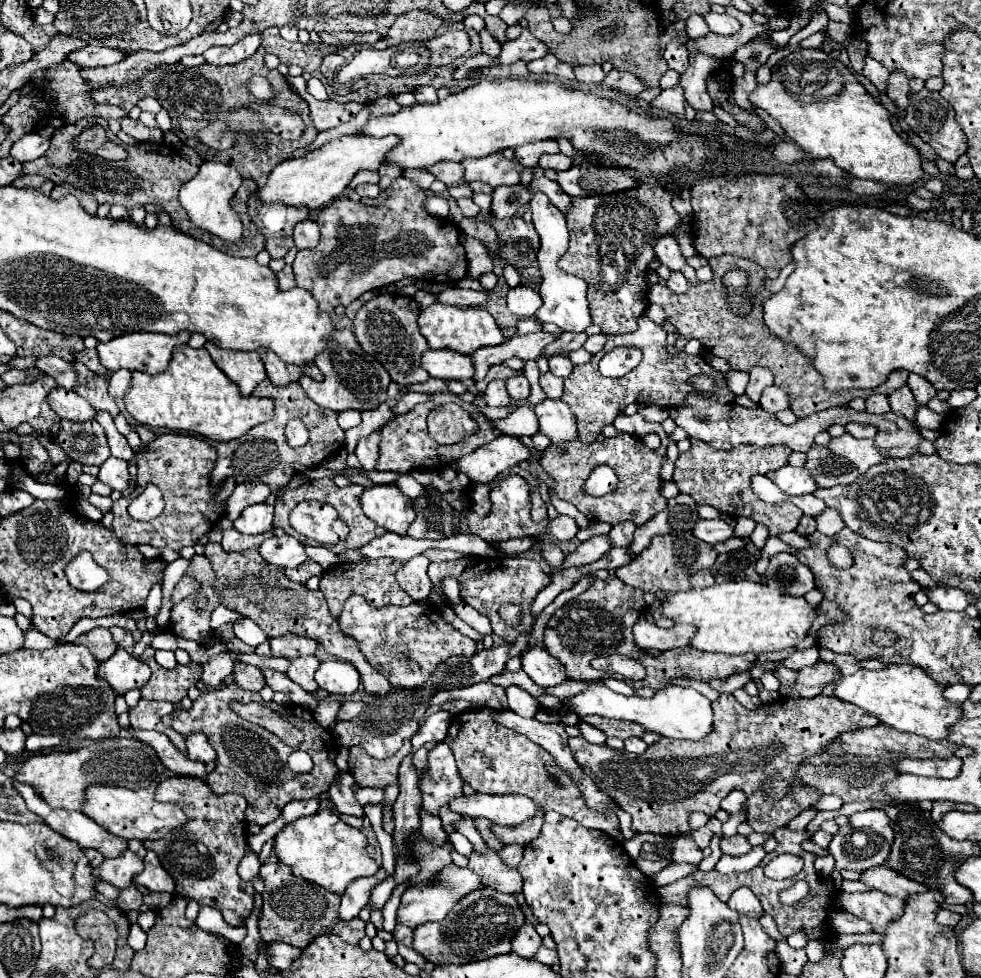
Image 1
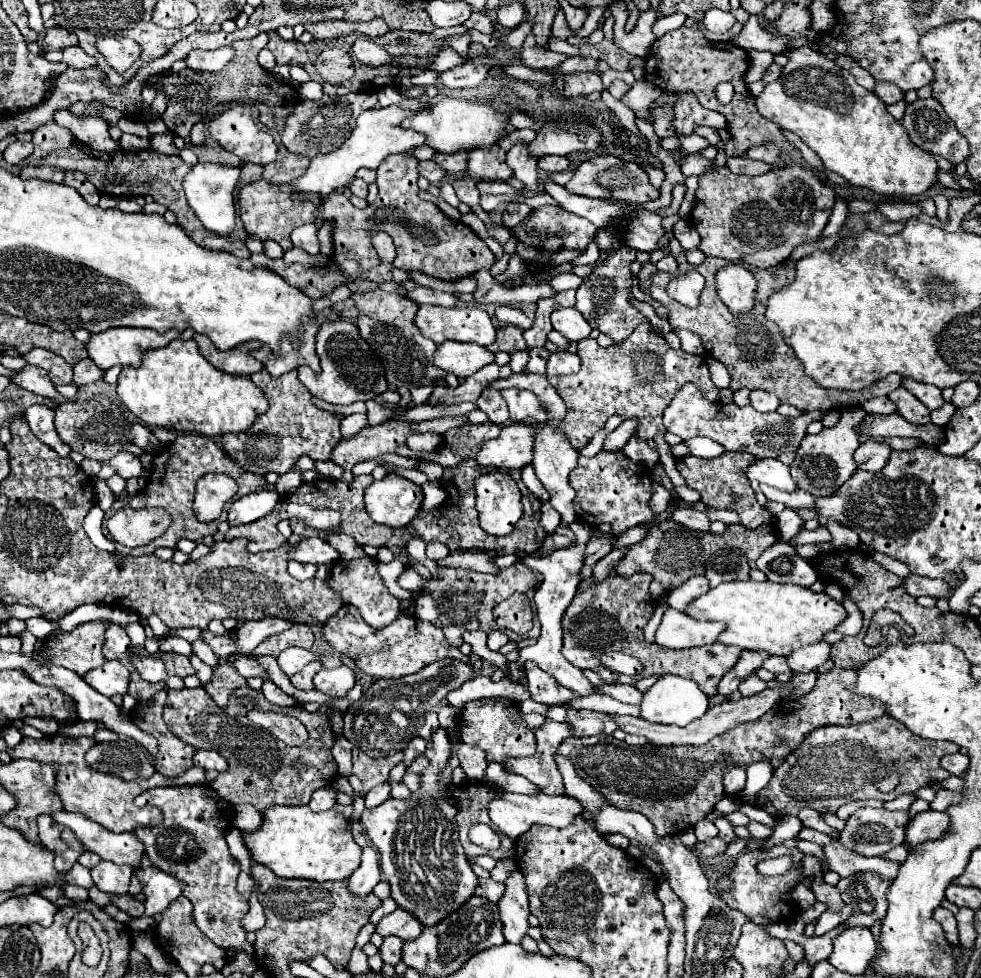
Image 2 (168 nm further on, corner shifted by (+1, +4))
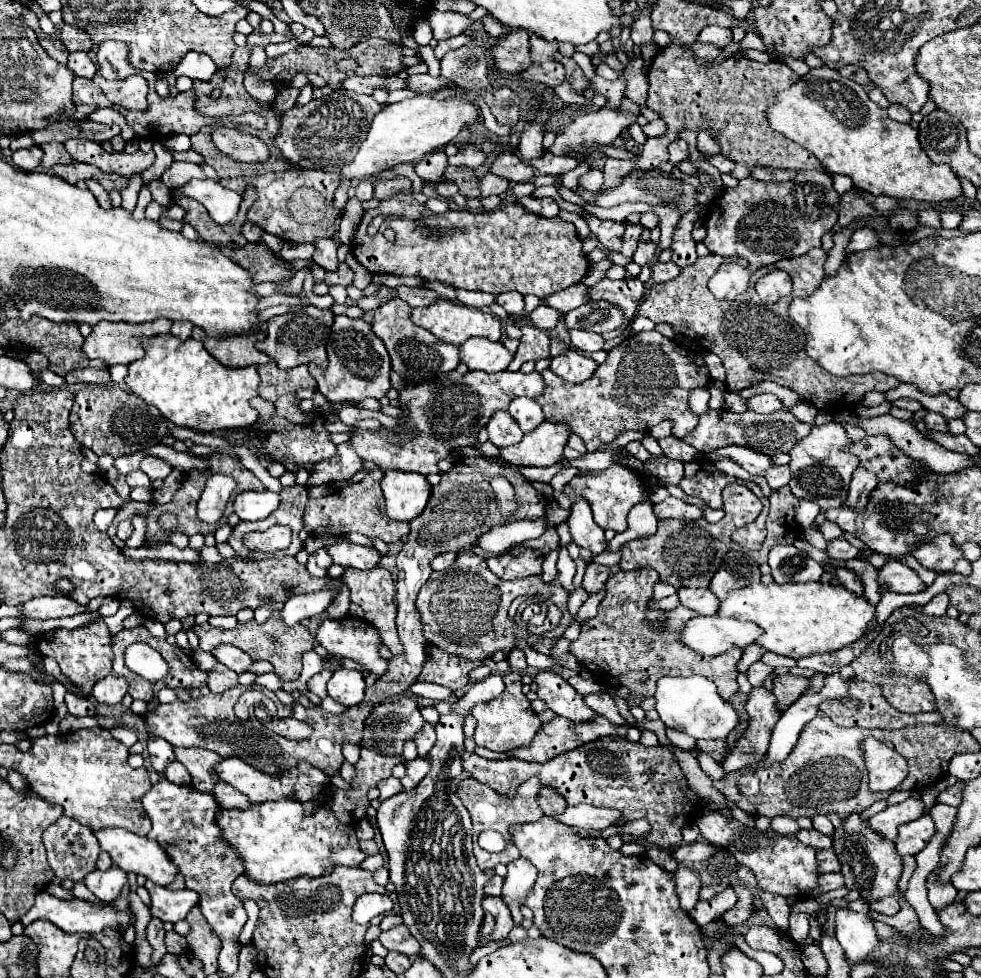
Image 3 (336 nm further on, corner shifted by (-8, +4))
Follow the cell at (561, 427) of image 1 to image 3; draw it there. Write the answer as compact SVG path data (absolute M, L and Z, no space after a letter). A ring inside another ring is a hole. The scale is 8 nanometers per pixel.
M575 500L571 506L571 516L567 520L571 538L579 548L587 548L593 554L601 554L607 550L607 540L603 528L595 524L591 516L591 508L585 500Z

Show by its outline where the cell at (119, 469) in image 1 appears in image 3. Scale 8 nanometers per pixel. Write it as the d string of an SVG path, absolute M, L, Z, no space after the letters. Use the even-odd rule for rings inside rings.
M147 456L141 460L141 470L151 478L151 480L157 480L157 478L167 478L173 470L173 466L161 458L153 458L153 456Z

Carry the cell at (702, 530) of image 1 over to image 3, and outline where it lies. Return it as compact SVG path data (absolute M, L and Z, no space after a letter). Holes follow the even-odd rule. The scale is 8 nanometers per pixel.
M669 496L667 500L659 502L659 504L653 504L653 512L659 520L665 520L665 518L683 518L683 520L697 520L701 518L701 510L693 504L685 504L683 500L679 498L673 498Z

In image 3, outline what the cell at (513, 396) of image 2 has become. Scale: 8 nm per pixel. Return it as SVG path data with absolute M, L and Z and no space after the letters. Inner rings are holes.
M517 398L517 400L513 400L513 404L509 406L509 414L519 424L523 434L535 430L545 420L545 414L543 414L541 406L533 398Z

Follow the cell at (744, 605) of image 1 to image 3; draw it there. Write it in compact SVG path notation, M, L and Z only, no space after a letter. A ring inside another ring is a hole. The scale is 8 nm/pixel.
M757 582L749 588L729 592L729 596L721 602L719 614L755 622L765 630L765 634L759 640L759 646L763 646L769 652L799 660L813 654L835 652L857 642L865 634L869 622L873 620L875 606L869 604L865 596L857 596L855 592L849 592L845 586L833 586L823 582Z

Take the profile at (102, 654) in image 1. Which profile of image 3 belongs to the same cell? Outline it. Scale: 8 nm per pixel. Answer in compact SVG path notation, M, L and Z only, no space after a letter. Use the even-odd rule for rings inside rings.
M95 620L89 622L85 626L79 626L75 630L67 630L67 628L55 628L47 634L41 634L39 638L35 638L35 646L37 652L41 656L49 656L53 658L61 672L75 684L79 686L85 694L85 698L89 698L91 688L95 686L95 682L103 680L105 676L111 674L111 662L113 662L113 652L111 652L111 632L107 630L107 624L103 620Z

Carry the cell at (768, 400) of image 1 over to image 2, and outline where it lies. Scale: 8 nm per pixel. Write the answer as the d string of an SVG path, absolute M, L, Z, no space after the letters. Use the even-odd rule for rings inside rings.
M752 390L750 394L750 404L760 410L760 412L772 412L780 406L780 400L776 398L776 394L766 392L766 390Z

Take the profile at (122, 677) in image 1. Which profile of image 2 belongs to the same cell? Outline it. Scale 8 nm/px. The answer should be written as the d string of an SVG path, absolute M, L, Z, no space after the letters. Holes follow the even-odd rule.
M106 660L100 668L94 668L84 676L92 688L112 698L114 694L126 694L130 682L130 670L120 660Z

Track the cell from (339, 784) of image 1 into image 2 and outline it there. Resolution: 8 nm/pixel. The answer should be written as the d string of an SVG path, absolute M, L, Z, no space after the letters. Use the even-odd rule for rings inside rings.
M438 728L430 740L434 746L424 754L432 764L422 776L420 792L414 792L410 800L390 798L376 808L366 808L360 816L360 822L366 826L366 834L380 852L380 866L392 886L392 898L398 906L408 908L408 912L412 912L424 926L432 926L438 920L444 920L448 912L460 908L460 904L474 894L478 880L458 842L458 810L452 802L438 796L438 778L450 758L448 734L444 728Z

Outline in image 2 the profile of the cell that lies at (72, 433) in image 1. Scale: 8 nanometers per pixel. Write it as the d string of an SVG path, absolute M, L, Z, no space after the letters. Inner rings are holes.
M94 396L86 402L68 402L68 400L60 402L56 408L54 422L60 440L68 444L74 452L98 462L106 462L120 452L122 444L128 442L124 418L126 416L122 414L122 410L116 404L112 404L108 398Z

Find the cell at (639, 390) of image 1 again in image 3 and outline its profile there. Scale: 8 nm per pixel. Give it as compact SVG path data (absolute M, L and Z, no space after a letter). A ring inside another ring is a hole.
M655 330L627 336L609 350L607 362L583 384L569 384L551 370L543 370L541 376L545 380L545 390L535 402L541 404L549 422L565 420L589 452L611 442L623 430L649 432L667 418L673 421L672 435L685 438L697 426L697 416L689 412L689 394L695 388L707 386L711 380L709 370L697 352L677 346Z

